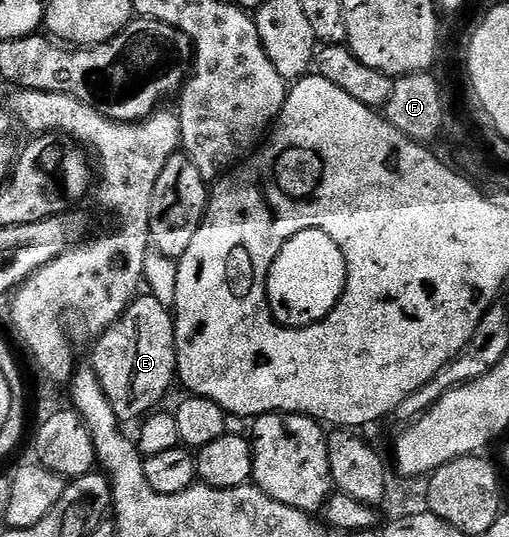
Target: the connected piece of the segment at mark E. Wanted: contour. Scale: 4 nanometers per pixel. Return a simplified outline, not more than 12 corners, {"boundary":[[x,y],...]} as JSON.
{"boundary":[[140,295],[94,342],[90,368],[121,422],[176,375],[169,306]]}

